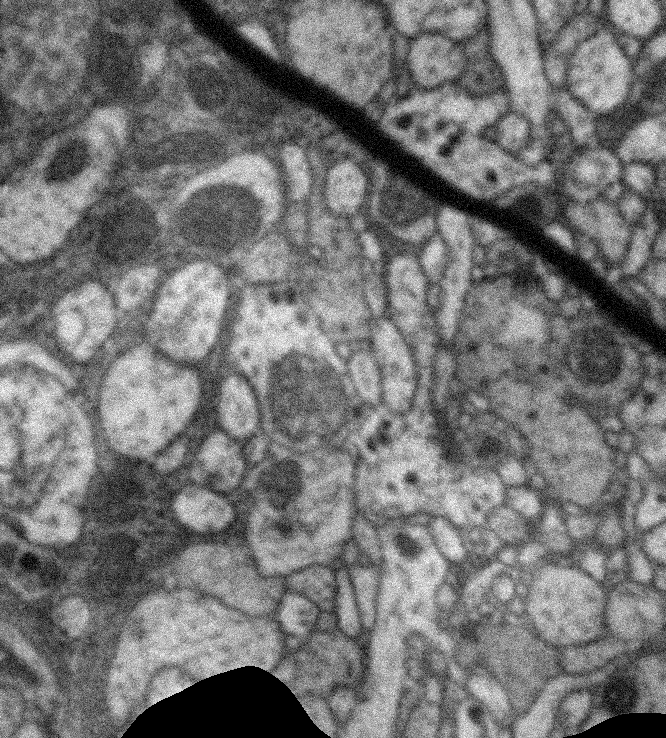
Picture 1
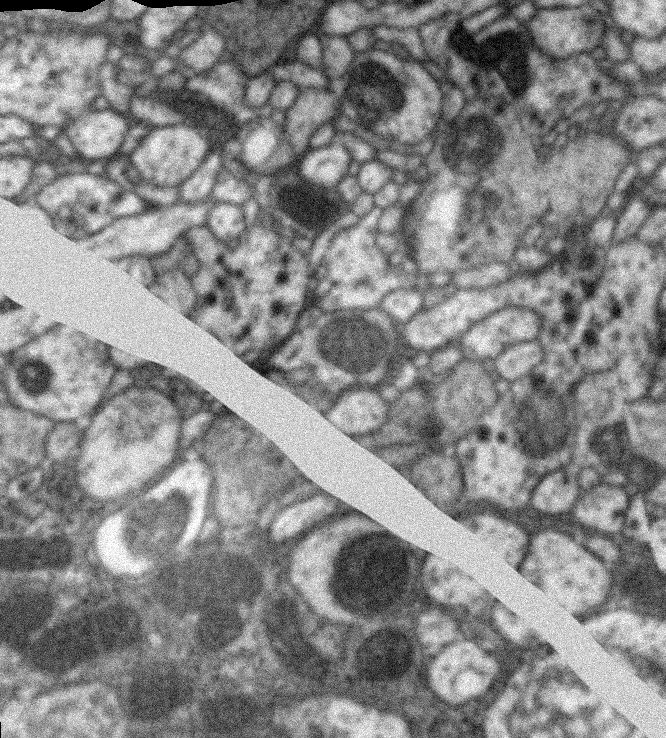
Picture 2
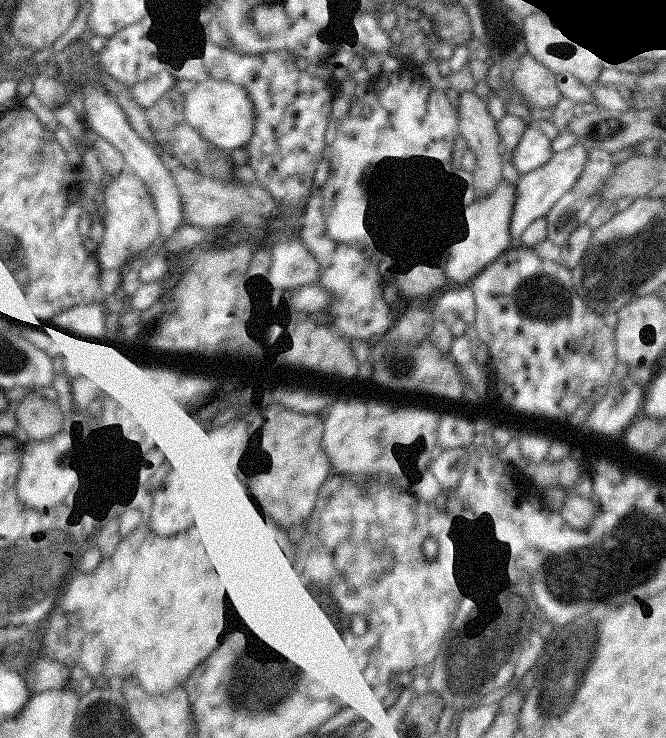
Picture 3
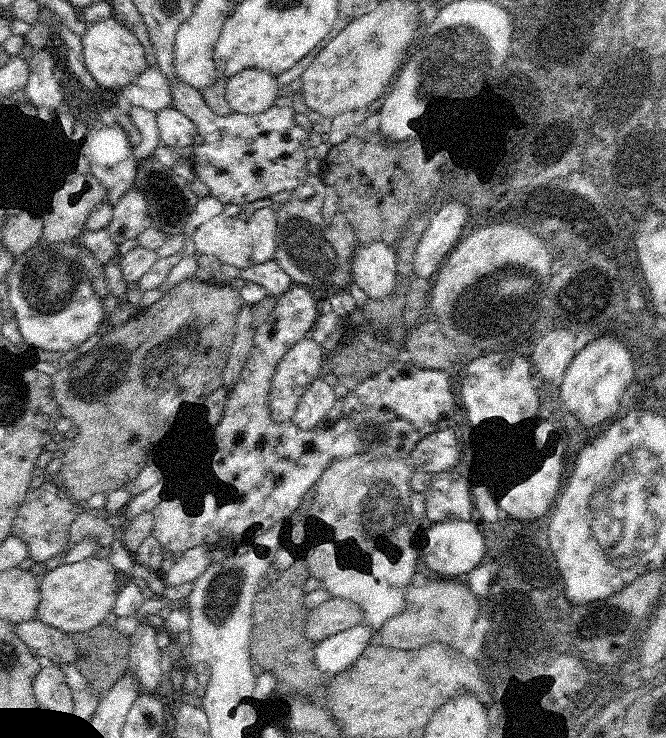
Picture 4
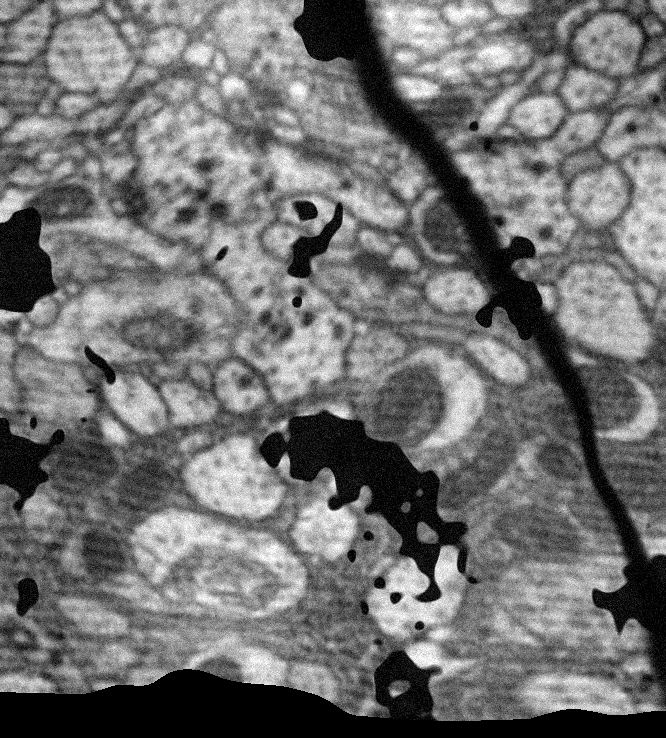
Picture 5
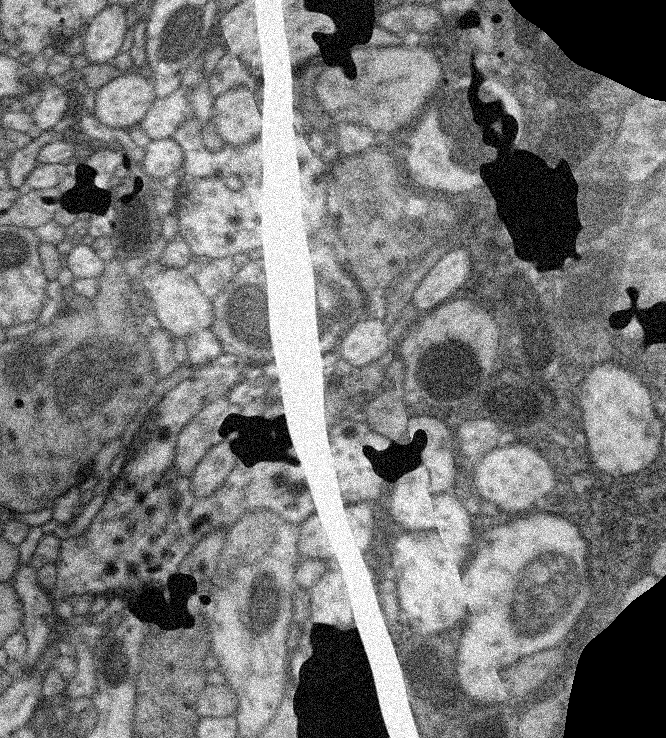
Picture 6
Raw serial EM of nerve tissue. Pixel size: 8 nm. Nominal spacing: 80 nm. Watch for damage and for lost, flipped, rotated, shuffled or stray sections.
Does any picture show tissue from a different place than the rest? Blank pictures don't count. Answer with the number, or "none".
3

